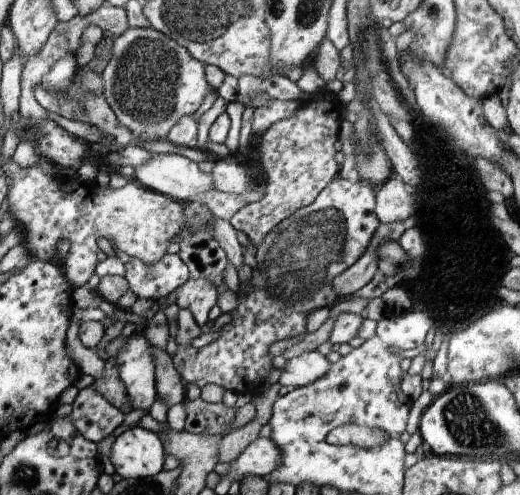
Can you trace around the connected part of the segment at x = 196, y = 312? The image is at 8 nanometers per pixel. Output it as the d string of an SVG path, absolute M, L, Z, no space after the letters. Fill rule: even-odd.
M199 278L177 289L176 304L180 309L189 310L195 321L204 325L208 321L208 313L216 305L217 297L215 284Z

